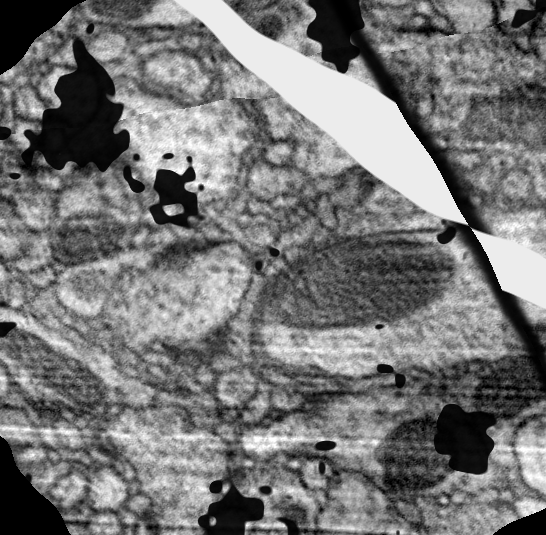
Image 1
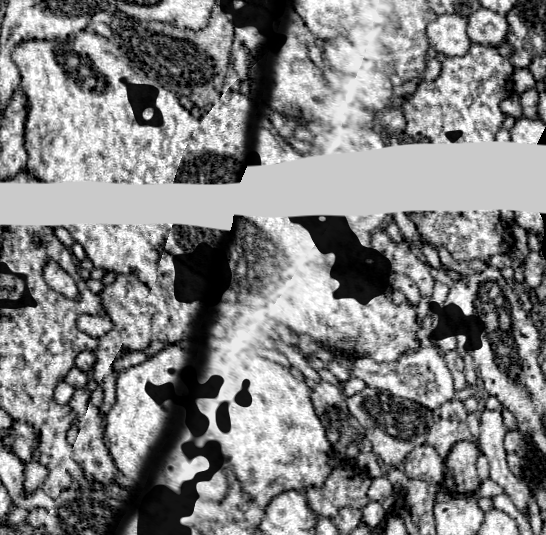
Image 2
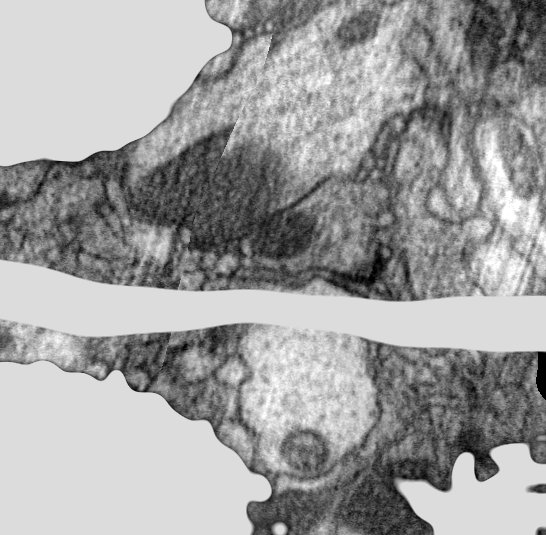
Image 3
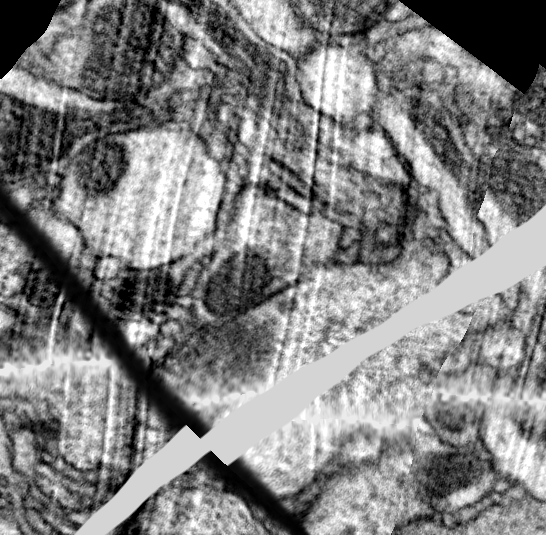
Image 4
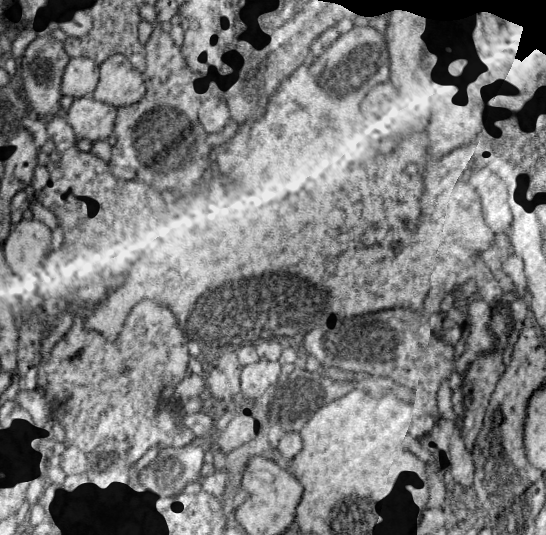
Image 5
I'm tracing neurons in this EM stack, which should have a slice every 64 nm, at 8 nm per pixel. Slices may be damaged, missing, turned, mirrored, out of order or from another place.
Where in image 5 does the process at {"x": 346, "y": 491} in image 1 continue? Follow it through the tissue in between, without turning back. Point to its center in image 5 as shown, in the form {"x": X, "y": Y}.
{"x": 206, "y": 18}

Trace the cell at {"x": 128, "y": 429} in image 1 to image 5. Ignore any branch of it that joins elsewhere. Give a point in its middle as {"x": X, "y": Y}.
{"x": 105, "y": 221}

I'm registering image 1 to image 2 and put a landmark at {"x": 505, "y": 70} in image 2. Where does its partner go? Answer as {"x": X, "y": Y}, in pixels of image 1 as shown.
{"x": 162, "y": 532}

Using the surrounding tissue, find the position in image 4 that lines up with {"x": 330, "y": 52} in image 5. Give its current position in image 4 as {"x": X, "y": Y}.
{"x": 453, "y": 502}

